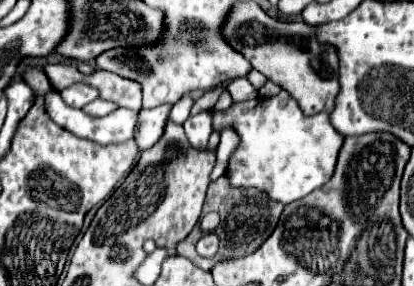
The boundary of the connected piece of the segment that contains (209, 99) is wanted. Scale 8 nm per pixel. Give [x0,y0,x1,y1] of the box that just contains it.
[191,85,225,115]

